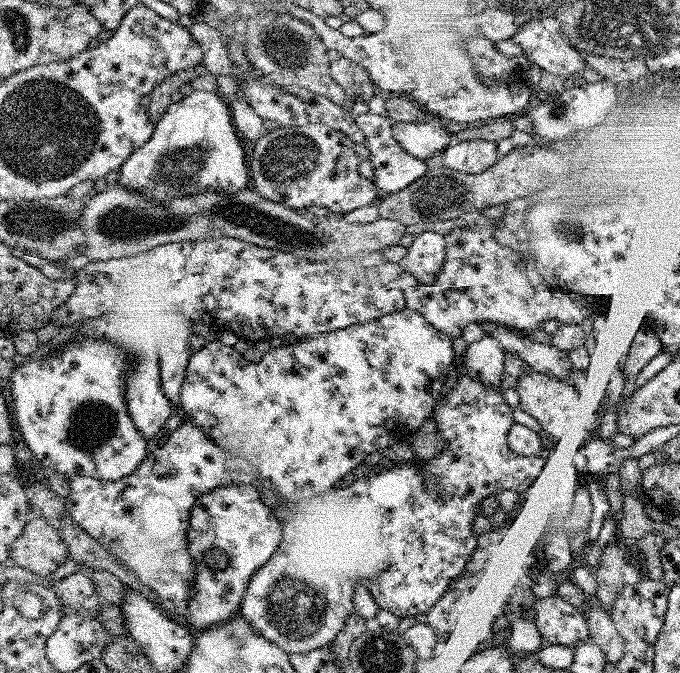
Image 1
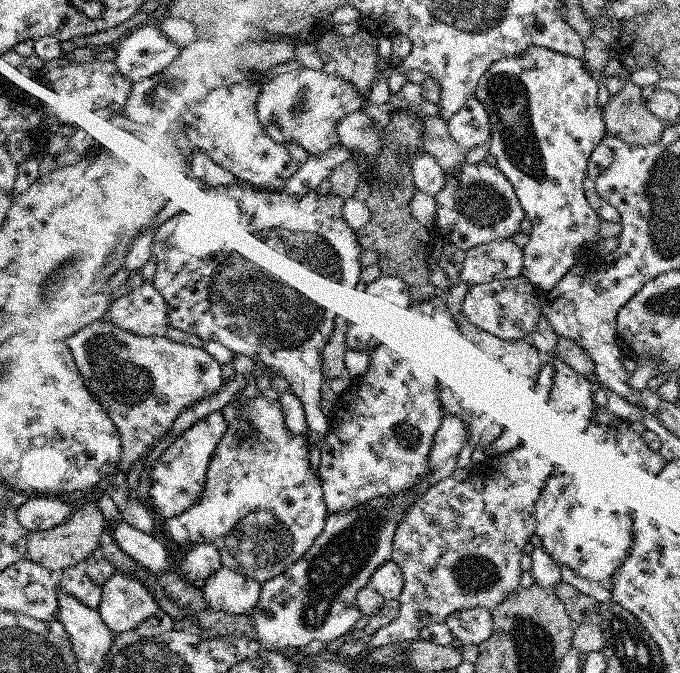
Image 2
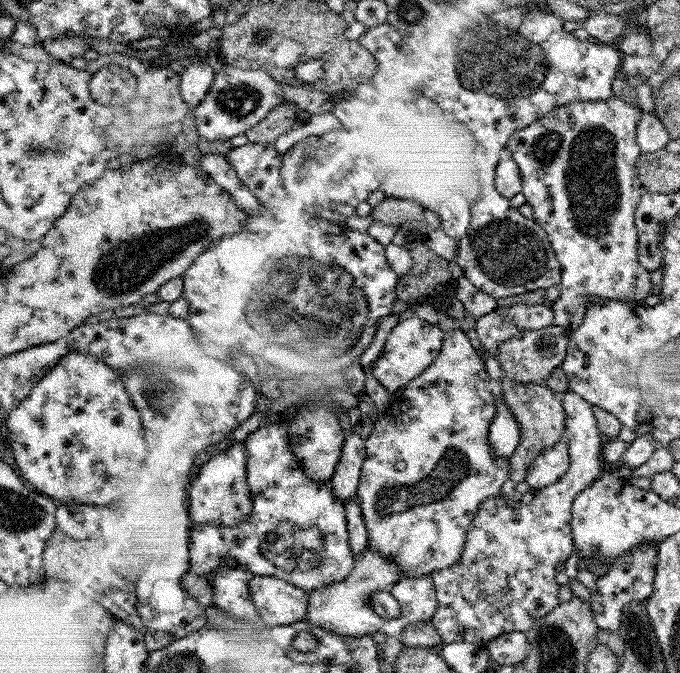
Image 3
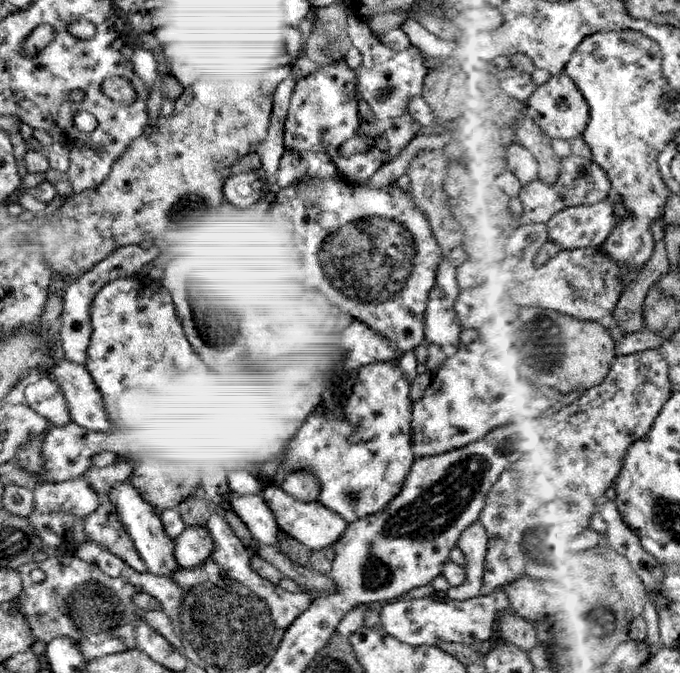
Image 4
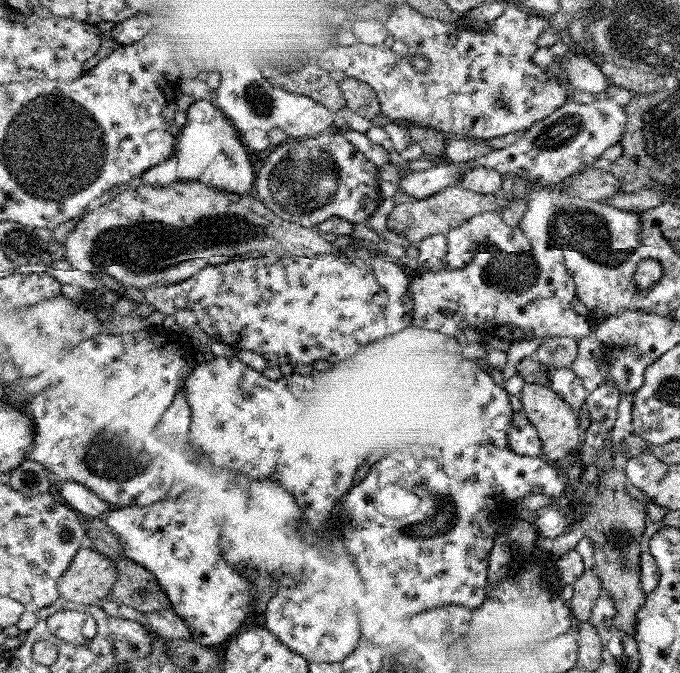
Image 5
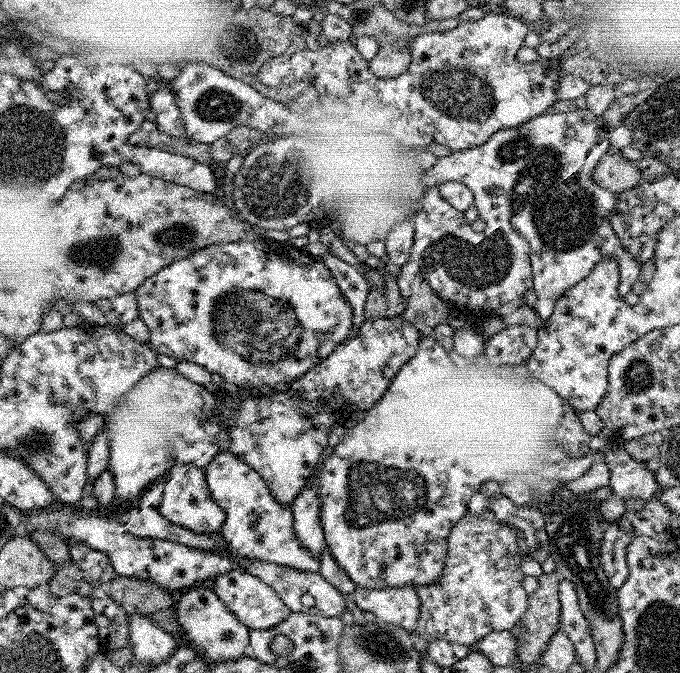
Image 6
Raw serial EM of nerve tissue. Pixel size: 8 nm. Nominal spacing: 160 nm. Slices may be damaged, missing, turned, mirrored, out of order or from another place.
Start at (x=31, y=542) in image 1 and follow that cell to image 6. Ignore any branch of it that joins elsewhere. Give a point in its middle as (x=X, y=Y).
(x=23, y=565)

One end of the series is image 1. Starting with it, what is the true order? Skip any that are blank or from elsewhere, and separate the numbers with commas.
1, 5, 6, 3, 2, 4

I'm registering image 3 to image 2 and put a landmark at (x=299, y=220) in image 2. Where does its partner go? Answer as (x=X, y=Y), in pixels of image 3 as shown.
(x=333, y=253)

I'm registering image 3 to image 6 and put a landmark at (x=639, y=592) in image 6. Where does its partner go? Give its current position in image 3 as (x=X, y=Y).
(x=669, y=592)

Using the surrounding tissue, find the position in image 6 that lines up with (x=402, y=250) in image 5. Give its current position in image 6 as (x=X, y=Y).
(x=374, y=256)

